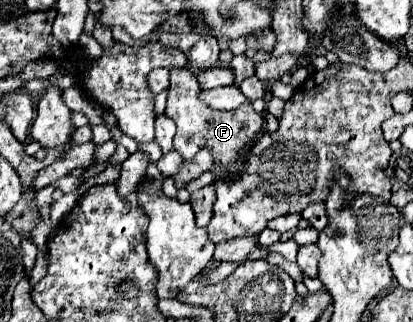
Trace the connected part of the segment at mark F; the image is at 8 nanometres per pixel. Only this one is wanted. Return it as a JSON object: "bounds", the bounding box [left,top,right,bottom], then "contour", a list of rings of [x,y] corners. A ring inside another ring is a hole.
{"bounds":[165,68,265,170],"contour":[[[171,68],[169,72],[171,72],[171,86],[167,96],[165,116],[173,118],[173,122],[177,124],[175,150],[183,156],[183,160],[191,160],[201,148],[209,148],[217,164],[221,164],[227,170],[237,170],[245,160],[245,154],[249,152],[251,142],[259,138],[263,130],[263,124],[265,124],[263,116],[251,108],[251,102],[245,102],[239,110],[233,110],[233,112],[213,110],[199,100],[199,82],[191,70]]]}

